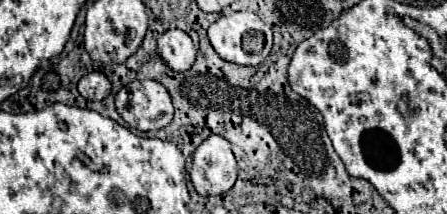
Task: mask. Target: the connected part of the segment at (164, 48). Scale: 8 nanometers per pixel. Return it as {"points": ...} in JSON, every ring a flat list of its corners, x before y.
{"points":[[167,29,157,39,157,53,173,71,189,71,189,67,195,63,197,51,185,31]]}

